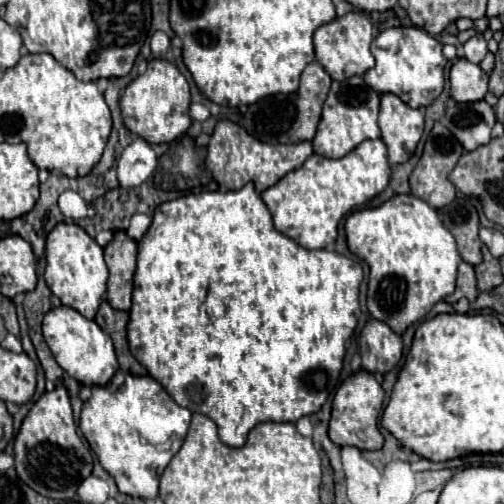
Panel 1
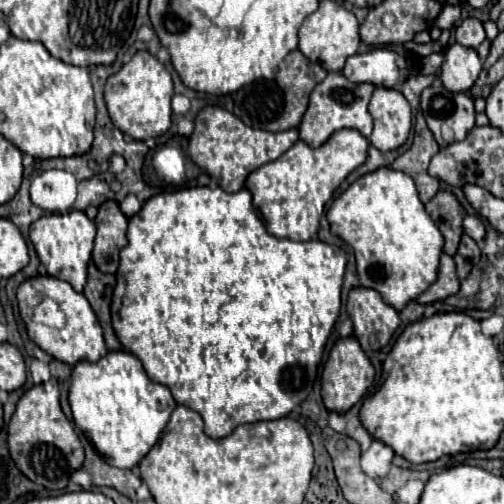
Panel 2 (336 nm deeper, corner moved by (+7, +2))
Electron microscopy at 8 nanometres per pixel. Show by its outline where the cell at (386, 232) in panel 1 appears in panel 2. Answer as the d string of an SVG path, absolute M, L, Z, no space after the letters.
M378 168L358 178L332 202L328 222L332 234L352 246L360 286L376 290L398 312L436 282L444 238L424 210L414 180L408 174Z

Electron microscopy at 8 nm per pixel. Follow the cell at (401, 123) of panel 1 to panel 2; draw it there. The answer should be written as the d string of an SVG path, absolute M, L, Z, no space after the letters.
M376 88L370 100L370 114L374 118L374 132L370 136L372 146L390 152L408 140L412 112L408 100L398 90Z

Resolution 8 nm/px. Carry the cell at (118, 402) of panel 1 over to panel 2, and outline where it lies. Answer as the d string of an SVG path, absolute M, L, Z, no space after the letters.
M108 352L96 364L78 362L72 368L70 408L74 424L86 434L110 466L134 468L160 440L176 400L168 386L152 382L142 362L130 352Z

